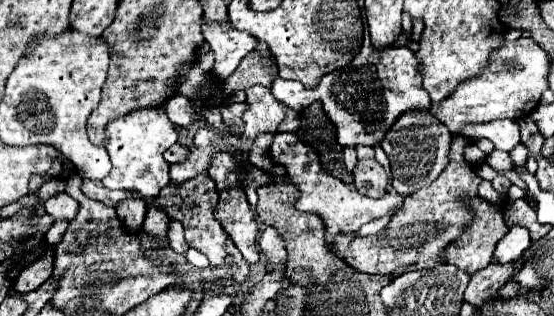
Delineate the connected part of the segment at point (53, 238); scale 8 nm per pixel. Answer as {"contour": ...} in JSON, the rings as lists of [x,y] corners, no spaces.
{"contour":[[[61,219],[61,221],[55,221],[55,223],[53,223],[53,227],[49,229],[49,233],[45,235],[45,241],[47,241],[49,245],[57,245],[57,243],[61,241],[61,237],[65,235],[65,231],[67,231],[67,225],[69,225],[69,221],[65,221],[65,219]]]}

